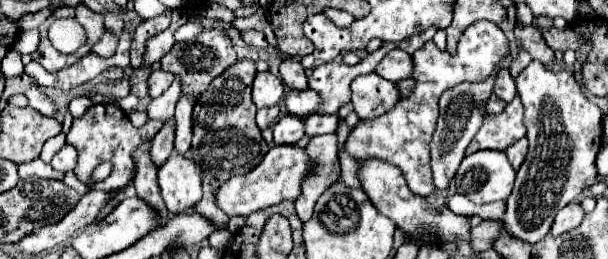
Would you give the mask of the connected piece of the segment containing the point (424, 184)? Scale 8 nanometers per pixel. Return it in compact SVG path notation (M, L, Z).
M480 20L468 26L458 42L456 56L450 56L448 52L440 52L434 42L426 42L420 50L414 52L414 80L416 88L412 96L402 98L396 104L396 110L390 110L384 114L384 118L372 120L372 122L358 122L352 132L348 134L348 140L344 142L344 150L356 158L358 162L364 162L368 158L378 158L392 164L402 164L404 178L412 184L412 192L420 196L430 196L436 192L436 186L432 182L432 170L430 170L430 140L436 130L436 118L438 118L438 98L444 90L458 82L480 82L488 78L500 60L504 60L510 54L508 38L496 26L494 22Z

